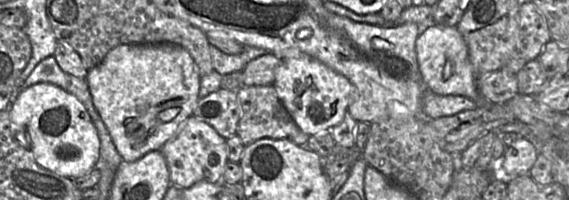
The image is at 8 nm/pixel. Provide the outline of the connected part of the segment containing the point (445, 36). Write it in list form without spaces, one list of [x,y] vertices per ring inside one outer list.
[[[432,25],[423,29],[415,44],[417,61],[427,90],[440,95],[478,99],[477,78],[469,60],[468,47],[456,27]]]

